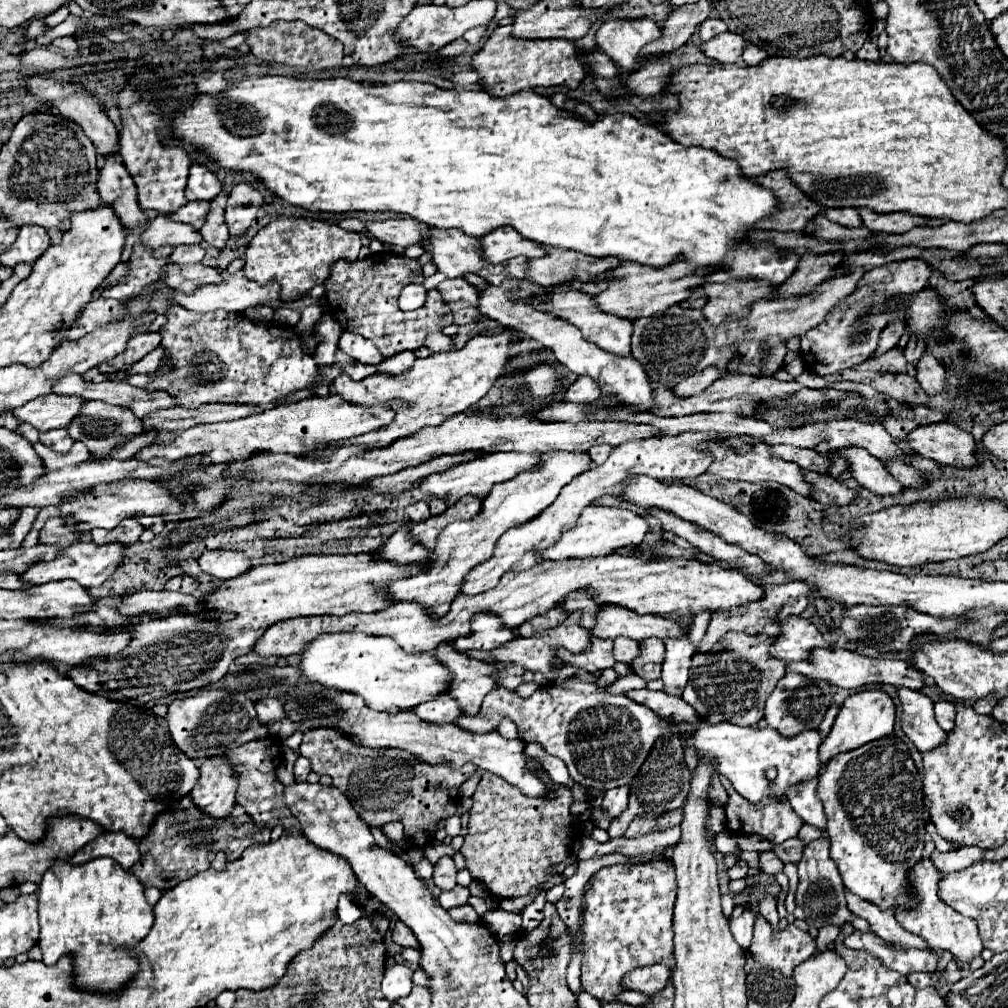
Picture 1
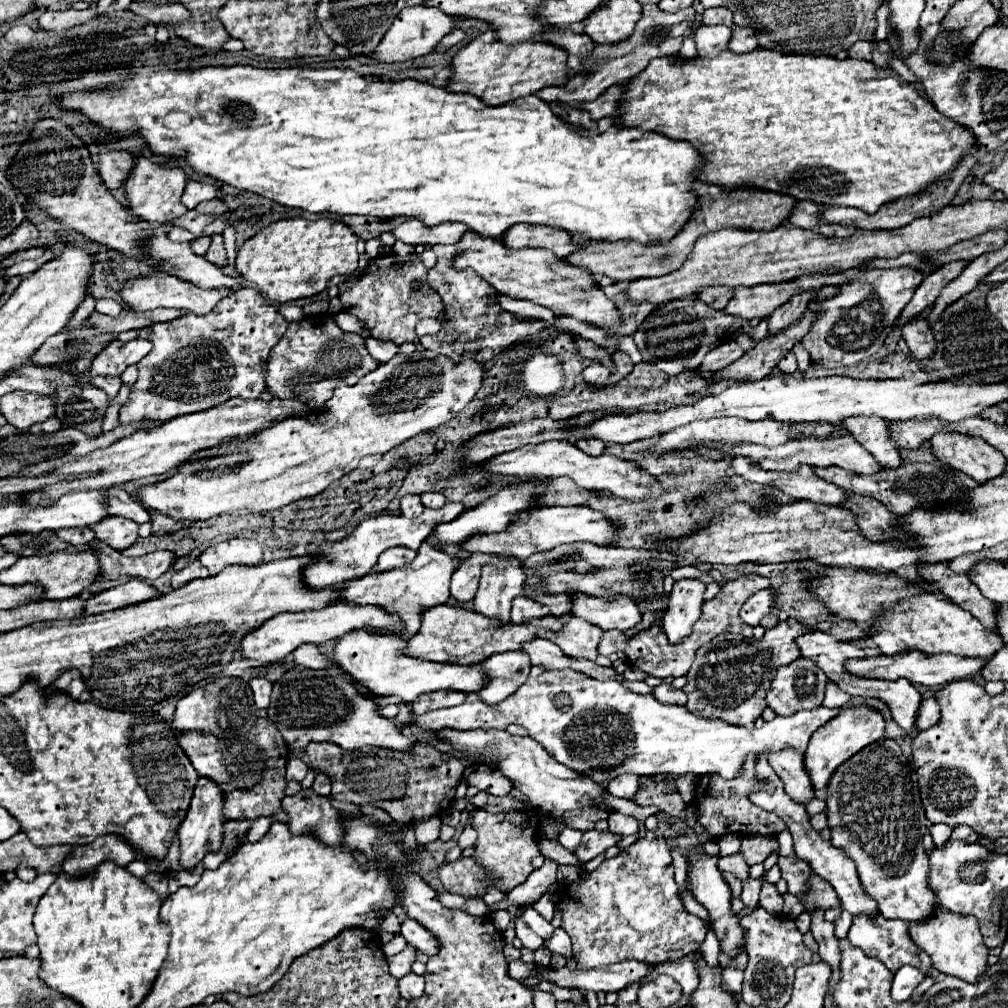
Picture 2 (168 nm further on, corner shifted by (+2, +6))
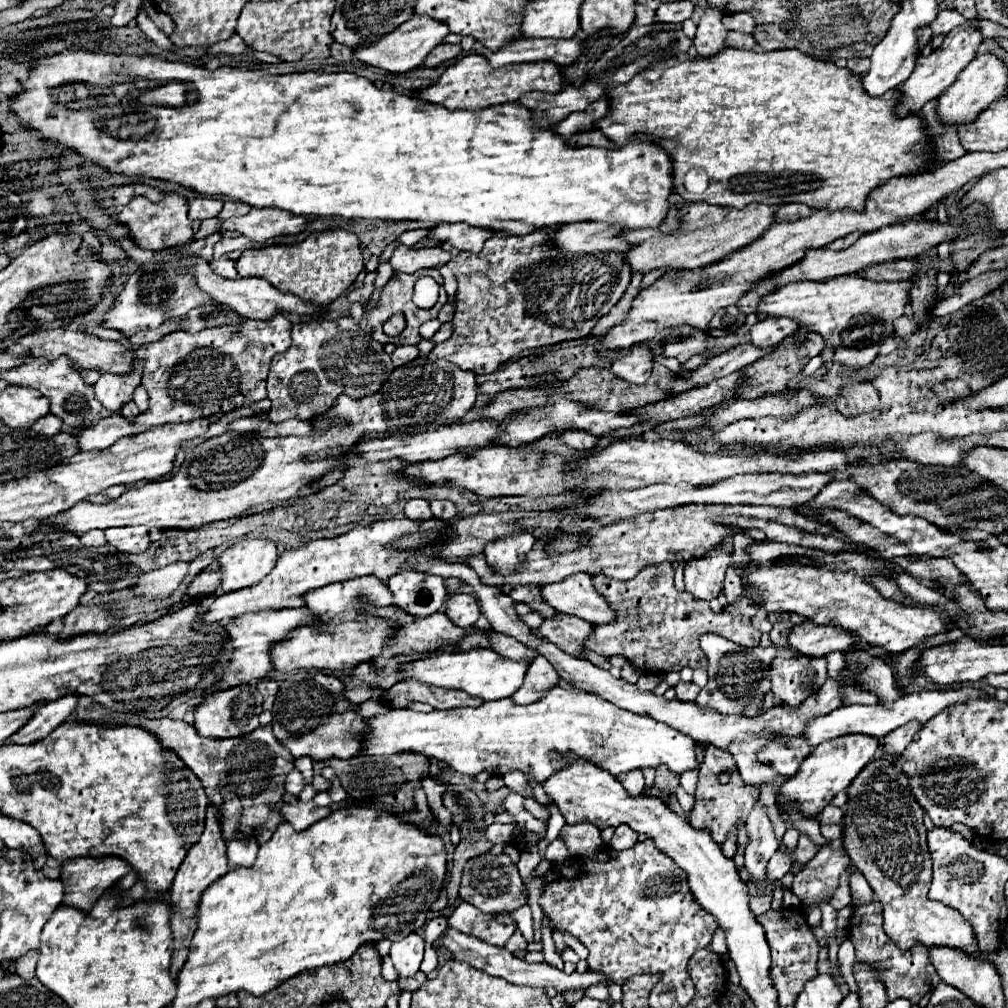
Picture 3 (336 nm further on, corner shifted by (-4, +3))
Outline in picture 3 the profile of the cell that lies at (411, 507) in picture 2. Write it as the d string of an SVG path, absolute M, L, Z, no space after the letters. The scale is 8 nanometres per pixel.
M410 499L410 501L406 503L406 507L404 507L404 513L406 513L408 519L422 519L422 521L432 519L430 505L428 505L428 501L424 501L424 499Z

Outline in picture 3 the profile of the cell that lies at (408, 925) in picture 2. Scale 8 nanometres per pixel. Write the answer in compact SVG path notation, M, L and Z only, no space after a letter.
M452 927L446 929L444 937L440 939L442 947L446 947L454 959L458 961L466 961L470 963L472 967L488 973L488 975L494 975L494 977L502 977L510 983L516 983L516 985L526 985L526 987L556 987L560 993L562 991L568 991L568 989L580 989L580 987L590 987L590 985L596 985L600 979L606 979L604 973L594 973L594 971L588 971L588 973L570 973L566 975L564 971L558 971L554 969L552 965L548 963L528 963L526 959L520 959L516 955L512 955L510 951L506 951L504 947L496 947L496 945L488 945L488 943L482 943L480 939L472 937L472 935L464 935L464 933L458 933L454 931Z

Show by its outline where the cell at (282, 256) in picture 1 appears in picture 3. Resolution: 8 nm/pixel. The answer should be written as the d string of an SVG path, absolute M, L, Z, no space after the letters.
M336 229L324 233L312 233L298 245L274 245L266 249L248 249L236 261L240 277L262 277L280 291L298 295L304 301L328 305L352 287L360 271L364 269L360 241L354 233Z

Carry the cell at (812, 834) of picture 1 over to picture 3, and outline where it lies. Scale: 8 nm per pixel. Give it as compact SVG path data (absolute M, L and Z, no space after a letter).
M828 805L822 813L820 813L820 823L822 825L830 825L830 823L842 823L842 817L844 817L844 811L840 807L834 807L834 805Z

